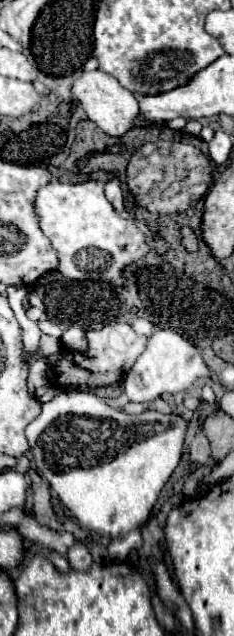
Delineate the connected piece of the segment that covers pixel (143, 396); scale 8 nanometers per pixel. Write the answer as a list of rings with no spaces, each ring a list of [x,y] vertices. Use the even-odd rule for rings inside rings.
[[[157,330],[149,342],[145,352],[139,356],[139,360],[133,364],[133,368],[125,376],[125,394],[131,402],[151,402],[159,398],[161,394],[177,394],[187,390],[197,378],[209,378],[211,372],[207,364],[201,358],[201,352],[197,346],[193,346],[189,340],[183,340],[173,330]]]

